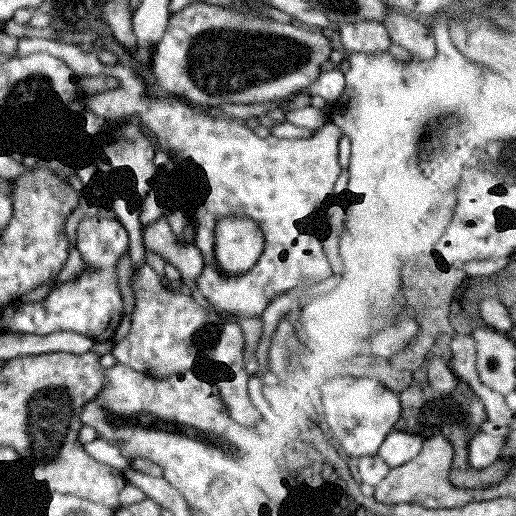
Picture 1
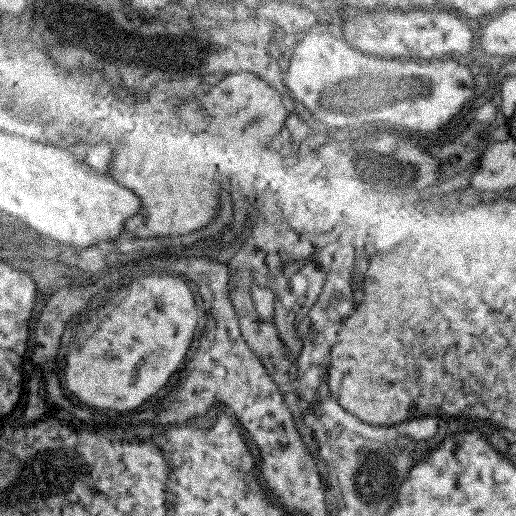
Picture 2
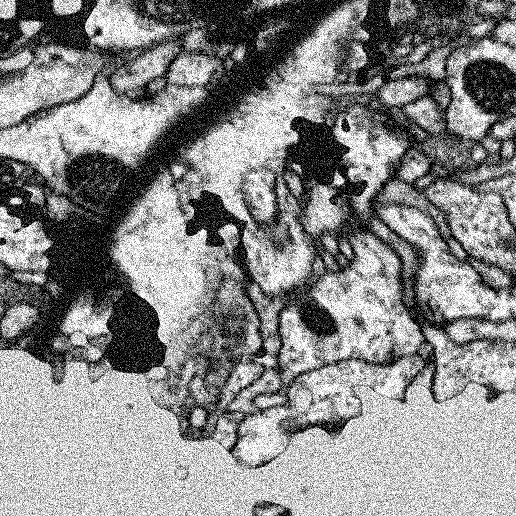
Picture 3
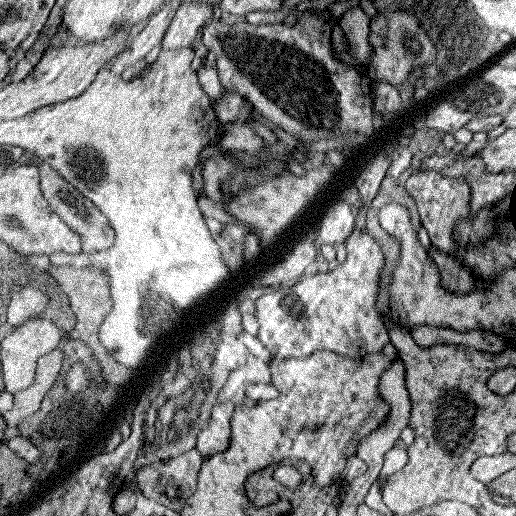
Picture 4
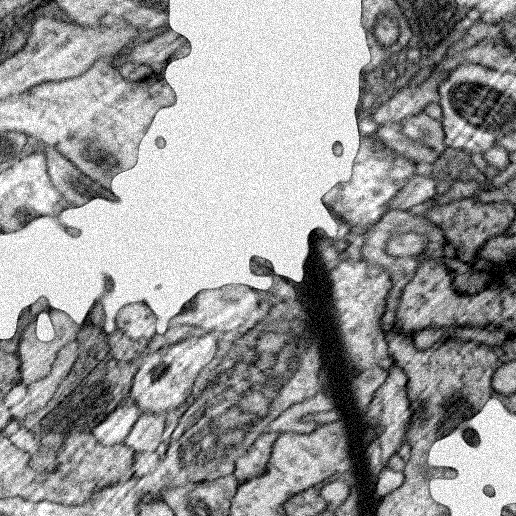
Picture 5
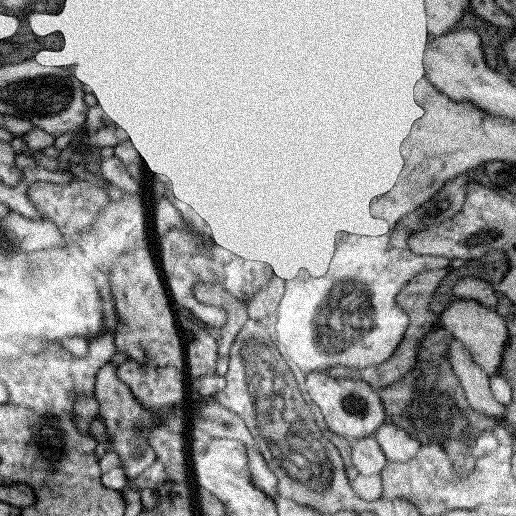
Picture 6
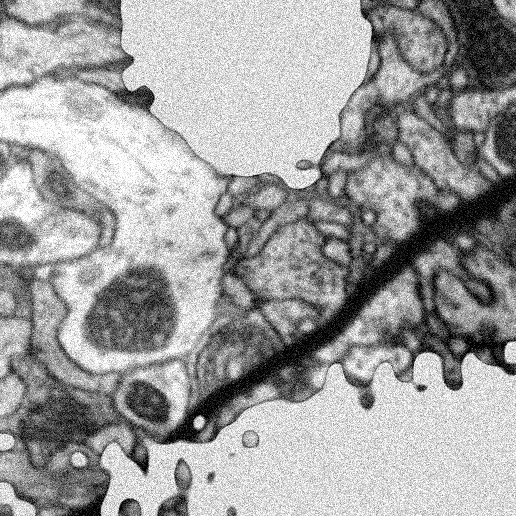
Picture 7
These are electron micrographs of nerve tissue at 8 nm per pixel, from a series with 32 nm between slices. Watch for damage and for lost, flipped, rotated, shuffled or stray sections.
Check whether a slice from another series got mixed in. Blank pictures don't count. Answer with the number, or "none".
2

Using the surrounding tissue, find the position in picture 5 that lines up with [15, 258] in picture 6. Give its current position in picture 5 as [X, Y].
[514, 269]

